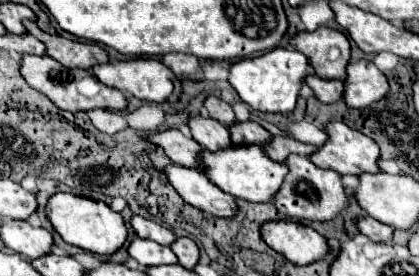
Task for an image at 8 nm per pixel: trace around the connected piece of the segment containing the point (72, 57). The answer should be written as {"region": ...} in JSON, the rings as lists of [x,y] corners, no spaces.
{"region":[[[25,20],[23,24],[25,24],[29,34],[39,38],[47,46],[47,56],[55,58],[57,62],[61,62],[63,66],[67,66],[71,70],[73,68],[91,70],[97,64],[107,64],[109,62],[107,52],[97,44],[67,40],[59,34],[47,34],[35,22],[29,22],[29,20]]]}

